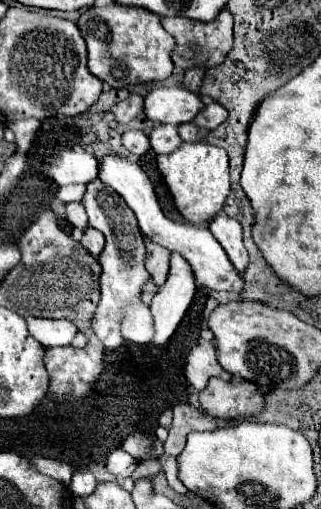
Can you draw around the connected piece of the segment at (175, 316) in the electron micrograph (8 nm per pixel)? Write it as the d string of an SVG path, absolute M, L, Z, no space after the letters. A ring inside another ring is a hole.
M172 252L168 280L156 292L150 304L156 328L152 344L162 346L168 342L168 338L174 334L180 320L184 318L188 306L192 304L194 294L196 294L196 284L190 264L178 252Z

